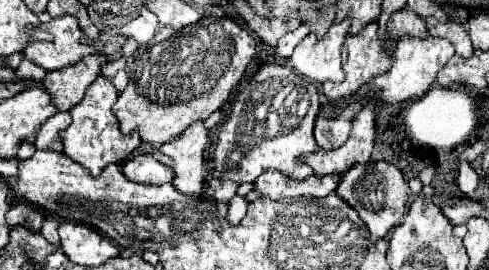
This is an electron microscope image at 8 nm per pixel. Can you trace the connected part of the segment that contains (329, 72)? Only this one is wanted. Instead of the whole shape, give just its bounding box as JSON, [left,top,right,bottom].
[291,18,351,84]

